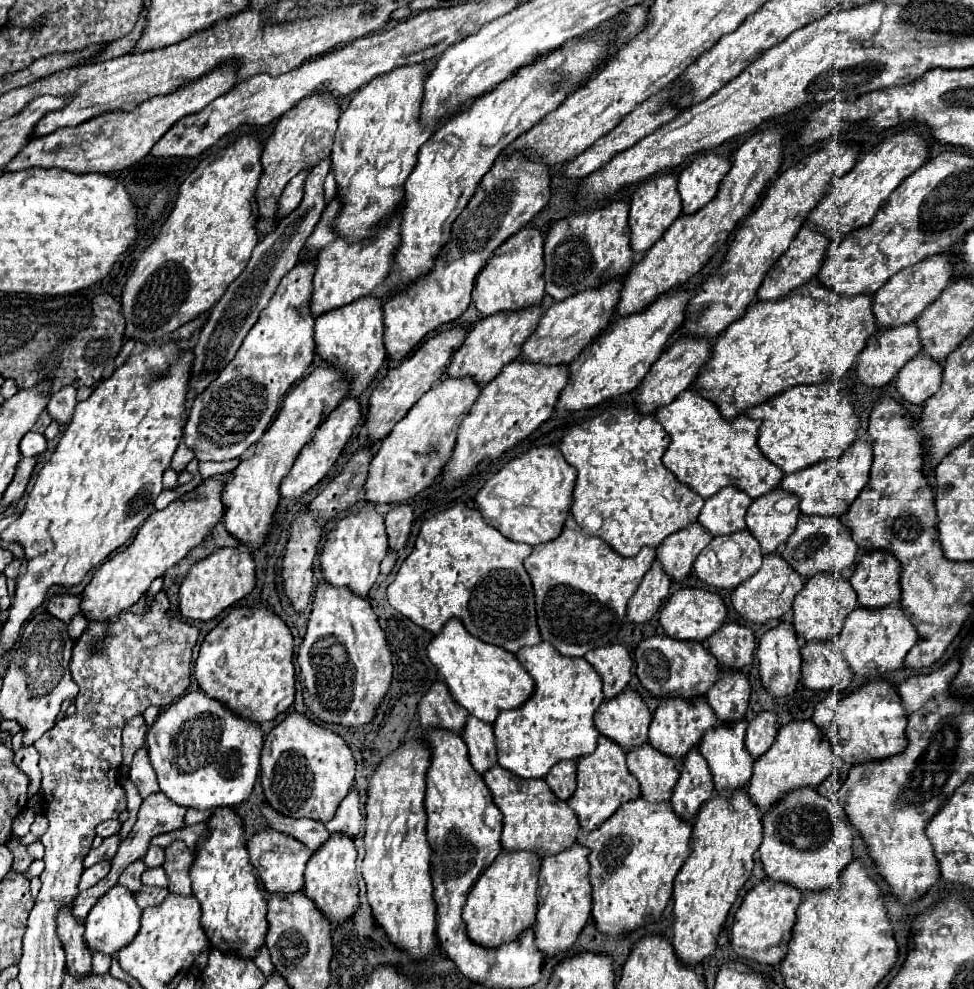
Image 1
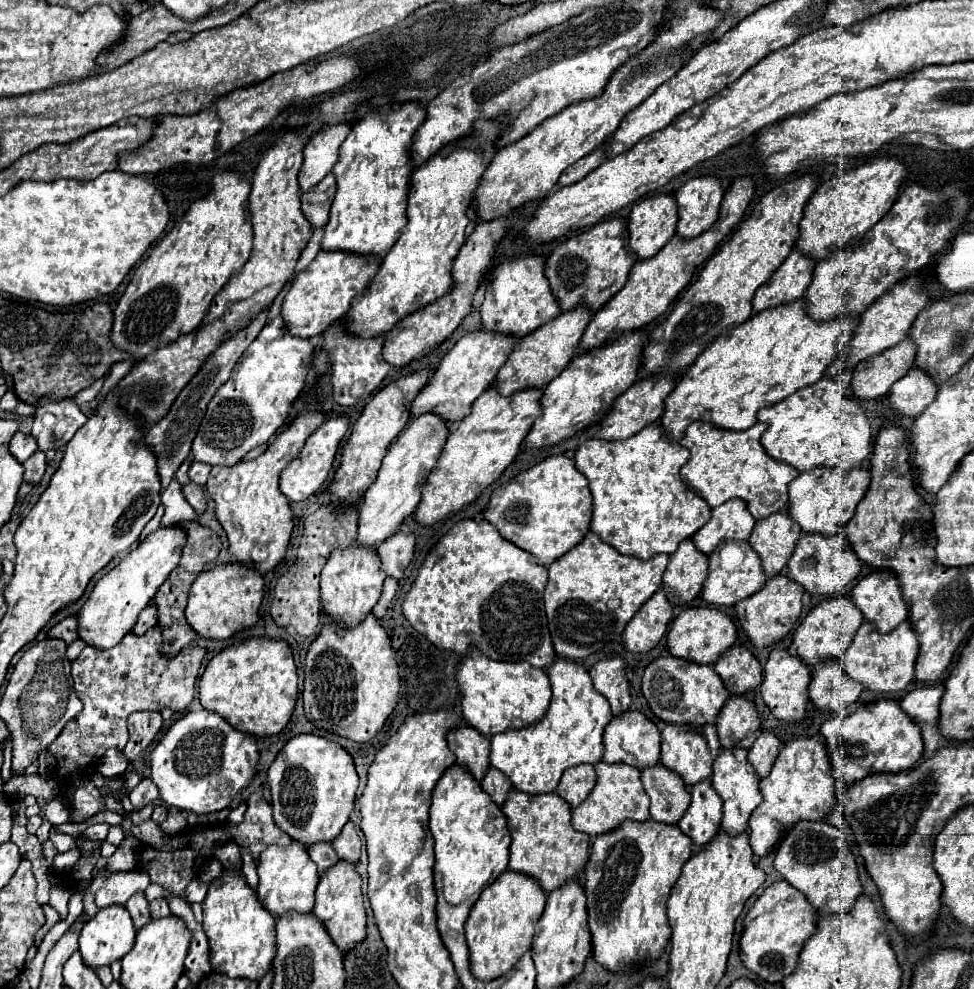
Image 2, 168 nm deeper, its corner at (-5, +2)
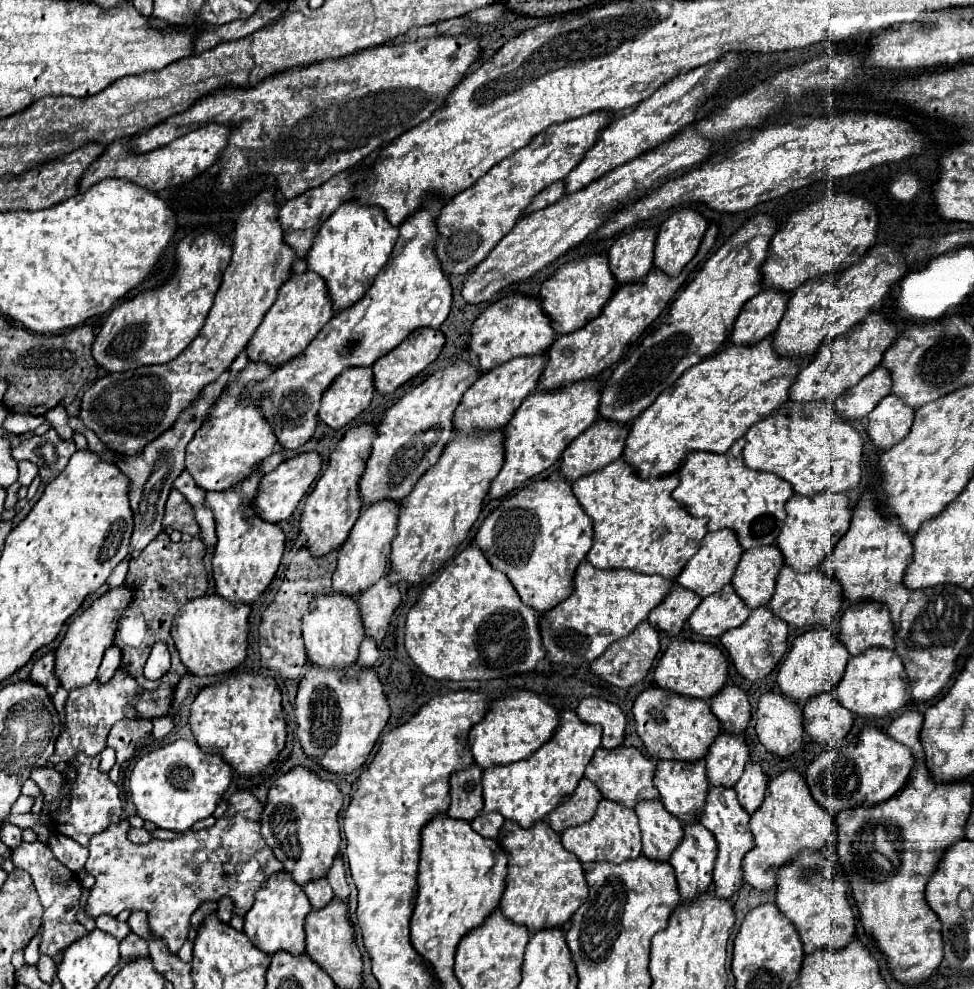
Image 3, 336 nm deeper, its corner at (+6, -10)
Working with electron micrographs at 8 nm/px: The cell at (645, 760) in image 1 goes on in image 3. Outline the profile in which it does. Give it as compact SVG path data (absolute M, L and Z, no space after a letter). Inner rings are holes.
M661 801L637 803L635 813L639 817L639 827L643 835L643 855L653 861L669 861L669 855L675 851L675 847L683 839L683 823L673 815L669 815L669 811L663 807Z

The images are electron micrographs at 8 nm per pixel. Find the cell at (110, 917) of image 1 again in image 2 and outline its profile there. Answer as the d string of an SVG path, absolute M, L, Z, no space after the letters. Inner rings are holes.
M104 907L82 927L80 953L88 967L96 969L122 959L136 939L136 927L126 907Z

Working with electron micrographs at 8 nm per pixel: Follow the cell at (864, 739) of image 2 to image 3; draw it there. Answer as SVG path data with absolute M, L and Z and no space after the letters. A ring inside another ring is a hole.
M867 725L861 731L857 743L835 747L817 755L805 771L805 781L809 785L811 797L833 819L837 819L843 809L861 805L873 807L877 803L883 803L885 799L891 799L897 791L901 791L901 787L905 787L911 767L913 755L909 747L897 743L877 727Z

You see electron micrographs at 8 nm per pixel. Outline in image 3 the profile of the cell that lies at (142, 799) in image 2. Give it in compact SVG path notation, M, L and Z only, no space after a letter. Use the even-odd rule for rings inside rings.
M235 791L227 799L227 811L221 819L215 821L213 827L203 831L185 831L181 837L174 840L152 839L145 845L133 845L127 839L129 821L121 821L119 825L113 825L103 833L93 835L89 843L89 859L85 863L85 871L95 877L95 885L85 901L85 915L97 919L101 915L115 917L125 909L145 911L151 935L161 939L173 955L177 955L181 945L187 941L189 919L193 911L205 901L219 901L221 897L229 897L233 901L233 915L245 917L245 913L253 905L257 889L263 887L265 879L281 871L281 863L275 859L273 851L261 837L261 813L263 805L253 793Z

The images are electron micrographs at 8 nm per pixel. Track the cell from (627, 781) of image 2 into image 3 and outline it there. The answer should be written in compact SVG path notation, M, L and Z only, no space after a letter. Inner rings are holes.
M603 799L597 807L595 817L589 823L579 827L569 827L563 831L561 843L567 851L575 853L581 863L595 863L595 861L621 863L623 859L637 859L641 855L639 821L633 809L627 809L621 803L609 803L607 799Z

